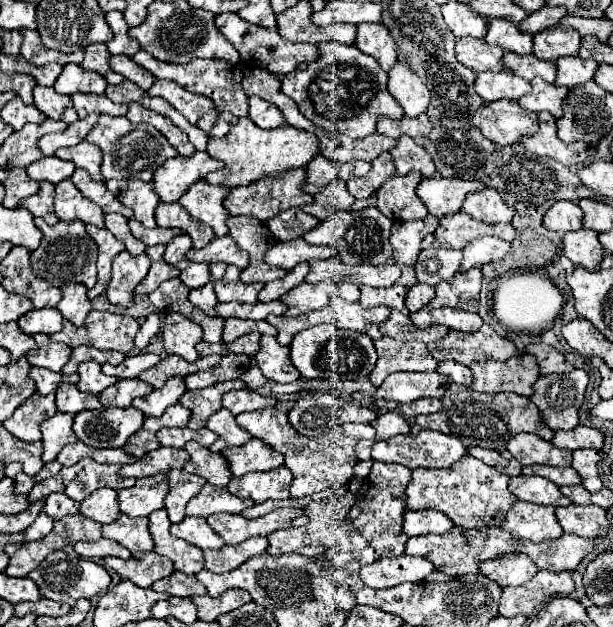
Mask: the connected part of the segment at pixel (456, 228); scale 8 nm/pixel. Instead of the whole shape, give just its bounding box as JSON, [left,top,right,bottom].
[435,210,515,250]

